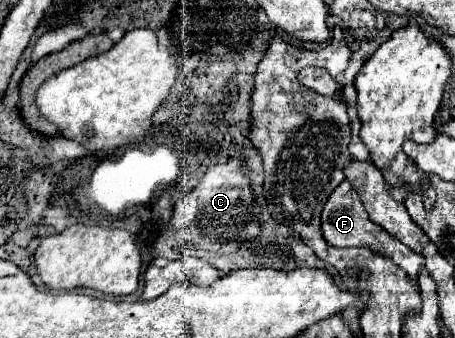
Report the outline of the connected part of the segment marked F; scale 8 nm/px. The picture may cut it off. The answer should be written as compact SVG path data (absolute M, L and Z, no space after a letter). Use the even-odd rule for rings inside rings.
M347 180L341 182L335 192L329 196L323 214L321 214L321 228L323 228L323 236L325 242L329 246L337 246L337 248L347 248L347 246L367 246L371 252L377 252L379 256L385 256L387 260L393 260L393 264L397 264L401 270L407 272L407 276L413 280L413 284L417 284L417 272L425 266L425 258L417 252L413 252L411 248L407 248L405 244L401 244L397 238L393 238L389 232L385 232L381 226L373 224L361 204L361 198L357 196L357 192L353 192L353 184L349 184Z

